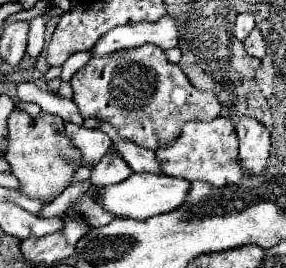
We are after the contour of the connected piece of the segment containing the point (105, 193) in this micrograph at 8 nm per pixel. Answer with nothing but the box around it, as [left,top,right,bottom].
[100,173,190,219]

